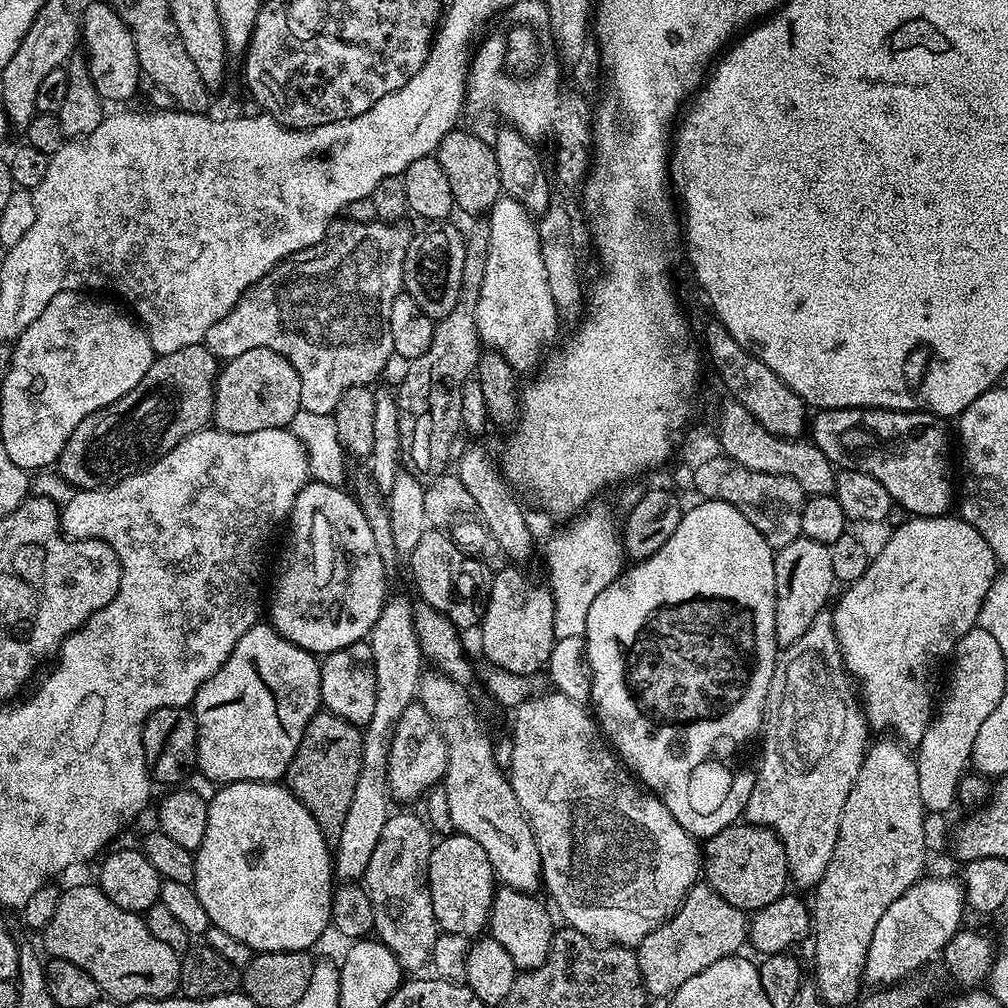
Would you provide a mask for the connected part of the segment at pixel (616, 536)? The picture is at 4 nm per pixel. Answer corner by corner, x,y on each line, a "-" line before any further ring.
601,502
589,505
566,529
559,538
552,538
545,550
546,566
549,578
547,583
552,589
554,598
554,632
557,640
584,635
586,615
589,614
590,605
602,590
606,590
610,583
617,580
626,567
626,553
619,525
614,524
610,508

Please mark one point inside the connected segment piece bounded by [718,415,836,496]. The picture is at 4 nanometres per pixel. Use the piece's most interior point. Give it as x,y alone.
758,449

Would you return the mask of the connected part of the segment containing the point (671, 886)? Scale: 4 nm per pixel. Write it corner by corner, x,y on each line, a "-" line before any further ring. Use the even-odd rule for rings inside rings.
548,690
545,696
532,694
527,699
522,700
521,704
514,708
516,717
512,720
512,731
510,737
513,740
514,752
513,762
510,767
510,779
512,781
512,789
514,794
518,794
518,802
522,802
522,810
528,816
530,826
534,830
534,838
538,842
538,850
540,851
540,871
542,873
542,884
552,895
551,903
556,903
555,911
564,915
563,923
567,927
578,930
582,934
586,934
591,940
595,940
601,944
623,944
625,946
635,946
642,942
642,938
646,938
646,934
650,934
654,930
658,930
658,926
662,926
671,916
675,916
679,910
680,904
688,896
688,891
692,889
692,885
697,883
698,877
702,872
702,848
698,843
697,837
690,835
682,826
678,826
678,818
674,818
674,814
670,814
670,810
666,810
666,806
660,800
659,796
648,791
627,768
624,767
619,756
612,750
611,744
608,743
603,732
600,731
600,725
596,723
593,713
588,710
582,711
582,706
578,702
574,702
574,698
566,698
561,692
-
570,804
608,804
608,806
616,806
616,812
620,814
620,836
618,836
618,846
624,846
620,850
624,852
566,852
566,838
568,838
568,828
572,822
572,806

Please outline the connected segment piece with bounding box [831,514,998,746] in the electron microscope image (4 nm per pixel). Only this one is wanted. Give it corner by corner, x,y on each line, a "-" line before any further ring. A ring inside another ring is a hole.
959,515
918,516
893,527
892,537
882,552
871,557
866,574
847,585
840,601
839,596
835,601
836,608
831,609
836,641
844,655
845,669
858,685
869,729
893,728
905,745
919,745
934,715
932,695
936,692
940,663
945,663
963,636
977,627
986,590
990,590
997,574
994,550

